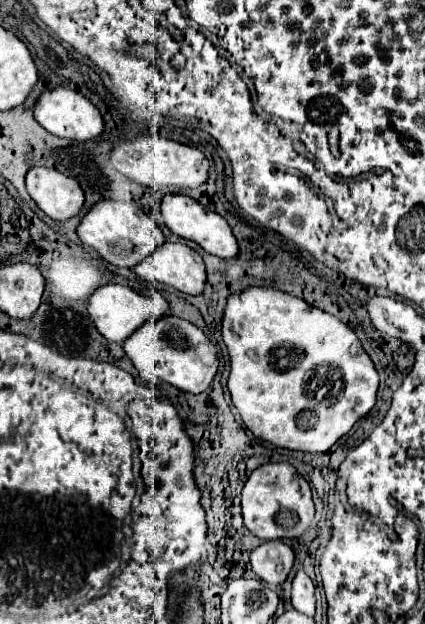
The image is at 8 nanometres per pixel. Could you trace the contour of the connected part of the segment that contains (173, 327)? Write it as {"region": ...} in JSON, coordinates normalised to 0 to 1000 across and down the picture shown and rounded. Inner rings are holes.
{"region":[[[391,503],[386,510],[372,510],[372,513],[358,513],[358,510],[344,513],[329,522],[329,529],[320,529],[315,535],[306,535],[301,545],[292,545],[287,554],[296,561],[296,571],[311,577],[315,590],[325,593],[329,606],[348,615],[395,612],[433,628],[471,631],[494,619],[513,593],[508,558],[494,551],[485,535],[452,516],[414,510],[405,503]],[[471,554],[499,558],[499,561],[475,567]],[[494,567],[499,567],[499,577],[494,577]]]}

